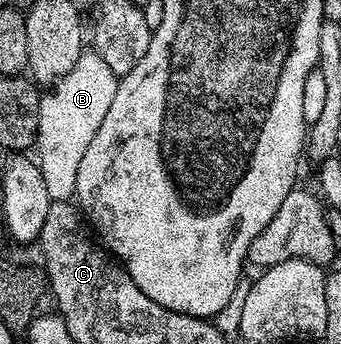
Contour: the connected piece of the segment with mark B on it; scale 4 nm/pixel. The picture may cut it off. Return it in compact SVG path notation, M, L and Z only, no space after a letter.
M85 50L69 73L48 89L47 110L39 114L35 159L43 170L43 182L47 182L50 201L69 200L76 193L79 162L83 162L83 153L87 146L91 146L95 130L99 130L107 109L115 99L118 79L96 50Z

